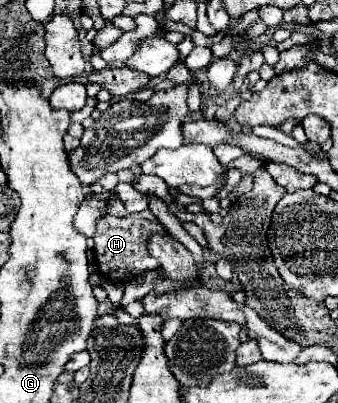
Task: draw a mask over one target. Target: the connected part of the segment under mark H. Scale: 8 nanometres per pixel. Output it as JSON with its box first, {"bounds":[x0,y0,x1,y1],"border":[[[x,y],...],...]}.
{"bounds":[93,209,167,281],"border":[[[149,209],[127,215],[127,217],[103,215],[103,219],[97,221],[97,233],[93,237],[97,269],[105,275],[115,275],[111,279],[117,279],[117,281],[131,281],[147,269],[159,269],[159,263],[153,261],[145,251],[145,241],[151,233],[167,233],[167,229],[155,219],[155,215]]]}

